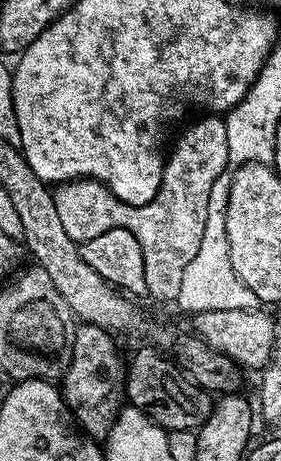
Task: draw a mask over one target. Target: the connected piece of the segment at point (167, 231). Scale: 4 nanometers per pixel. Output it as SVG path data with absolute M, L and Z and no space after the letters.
M200 116L193 126L188 126L184 130L184 135L176 142L176 147L171 147L170 153L167 155L164 163L164 175L162 176L162 184L158 188L158 192L154 196L154 200L150 200L141 206L131 206L122 200L118 200L108 191L108 187L102 185L100 182L95 182L92 178L77 178L74 182L61 182L52 190L54 196L54 208L58 208L58 216L62 220L64 230L70 236L70 240L74 240L77 244L85 242L86 240L94 240L94 236L102 236L102 232L110 232L110 228L126 228L130 232L134 232L134 236L138 240L138 244L142 244L142 260L146 264L146 288L148 289L147 297L157 298L160 302L175 303L179 290L182 288L182 272L186 268L186 264L190 264L190 260L194 260L194 256L198 252L198 248L202 244L202 232L206 232L206 212L210 208L210 192L217 189L220 177L224 174L224 169L228 166L228 153L230 147L226 140L226 124L224 118L220 116Z

